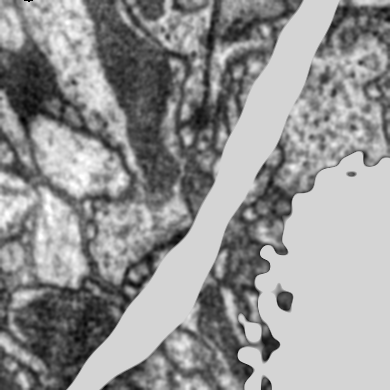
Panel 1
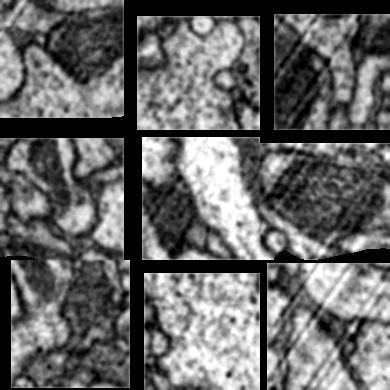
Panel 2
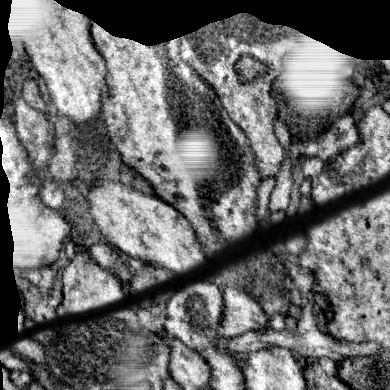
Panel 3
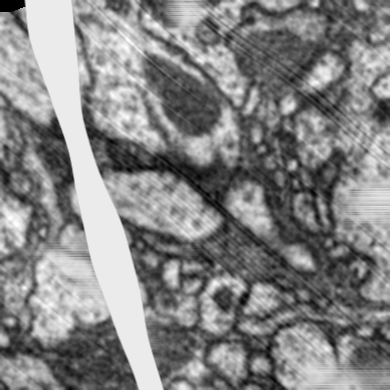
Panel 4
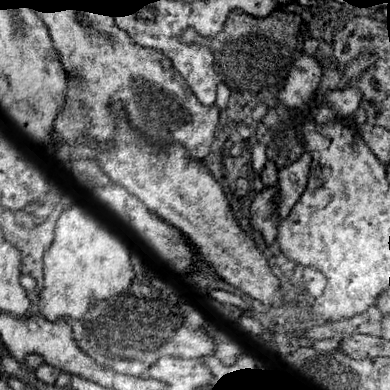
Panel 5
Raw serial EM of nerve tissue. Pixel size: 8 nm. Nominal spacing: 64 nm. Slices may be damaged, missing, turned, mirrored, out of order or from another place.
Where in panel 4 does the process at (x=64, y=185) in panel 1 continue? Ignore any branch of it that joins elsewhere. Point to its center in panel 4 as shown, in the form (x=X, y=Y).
(x=157, y=199)

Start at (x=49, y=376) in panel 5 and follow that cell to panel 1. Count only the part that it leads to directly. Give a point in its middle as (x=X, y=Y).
(x=25, y=380)

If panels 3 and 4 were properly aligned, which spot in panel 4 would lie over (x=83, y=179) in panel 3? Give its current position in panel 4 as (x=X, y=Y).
(x=49, y=165)

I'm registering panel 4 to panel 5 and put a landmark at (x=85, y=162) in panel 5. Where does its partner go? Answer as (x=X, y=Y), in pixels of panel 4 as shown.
(x=132, y=149)

